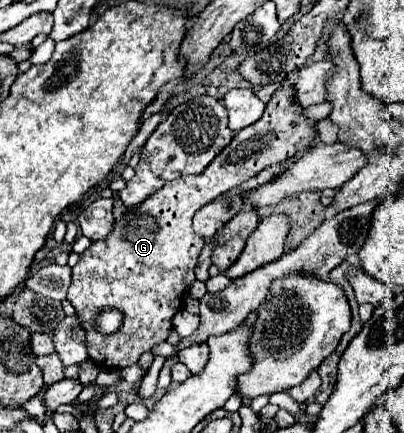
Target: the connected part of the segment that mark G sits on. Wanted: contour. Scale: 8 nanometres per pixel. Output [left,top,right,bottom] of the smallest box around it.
[67,80,319,370]

